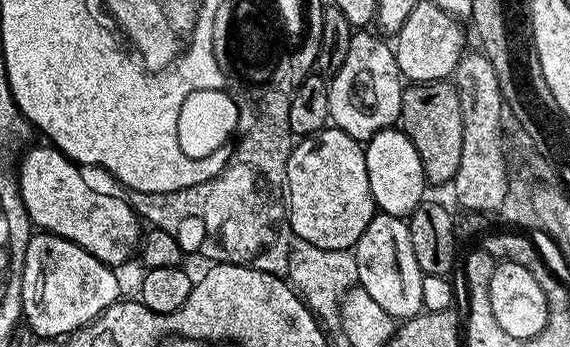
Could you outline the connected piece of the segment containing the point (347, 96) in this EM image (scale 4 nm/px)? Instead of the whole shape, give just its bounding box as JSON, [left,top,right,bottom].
[328,29,405,141]

